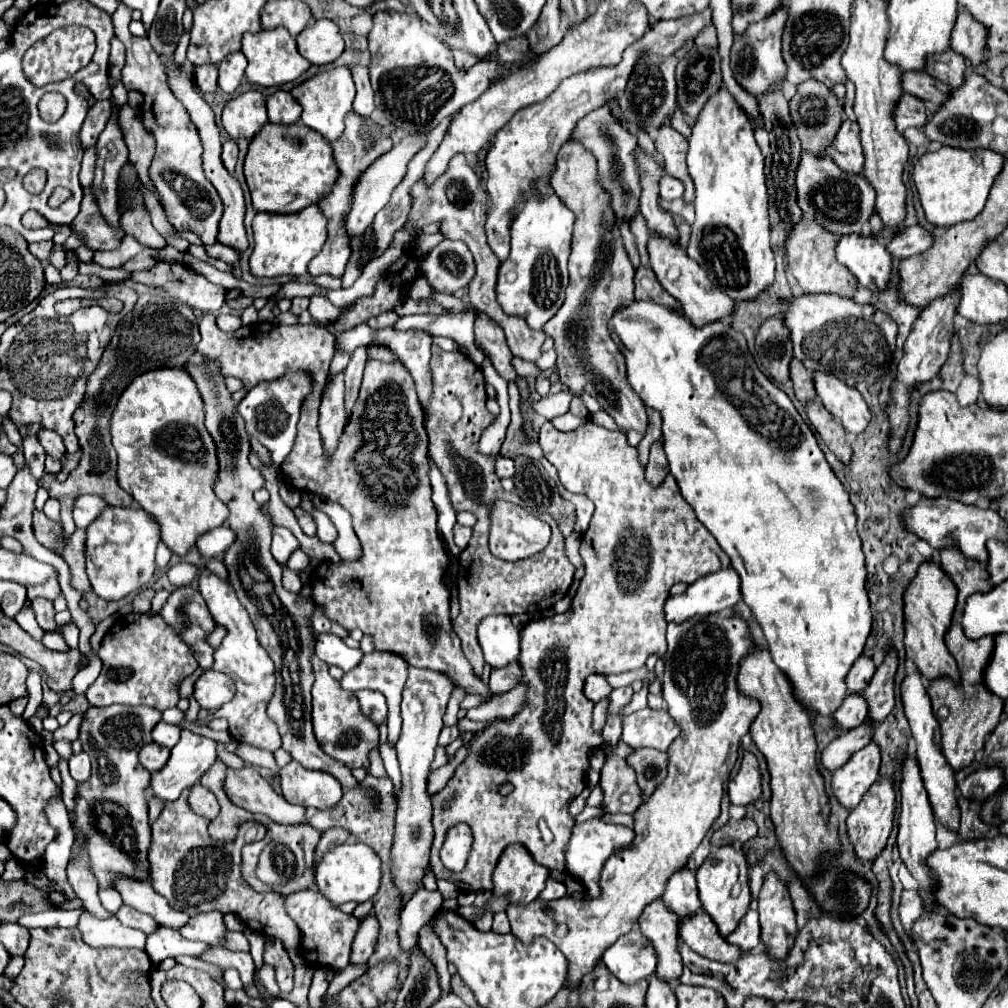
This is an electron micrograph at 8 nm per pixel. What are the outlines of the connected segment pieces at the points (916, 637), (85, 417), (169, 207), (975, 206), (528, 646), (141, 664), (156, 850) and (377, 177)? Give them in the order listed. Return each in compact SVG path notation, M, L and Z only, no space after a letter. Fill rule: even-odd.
M927 560L917 568L915 578L909 582L903 594L903 618L905 618L905 652L907 658L919 668L925 680L933 680L933 676L957 676L957 662L949 654L943 636L951 624L951 614L955 608L957 588L953 580L943 572L941 564L935 560Z
M145 292L139 296L135 308L131 314L127 314L109 346L103 352L103 360L89 376L87 382L87 394L83 404L77 408L73 420L75 420L75 434L81 444L83 458L79 466L69 474L65 482L57 482L53 476L43 474L39 480L39 486L43 486L51 498L57 498L61 502L61 524L65 534L75 532L73 524L73 502L77 496L83 494L97 494L105 498L111 506L123 506L129 508L133 504L133 498L117 484L117 454L111 446L111 434L109 434L109 420L111 412L121 396L121 392L141 374L147 370L155 370L161 366L183 366L189 356L197 350L199 344L199 328L197 318L193 314L193 308L187 304L181 304L179 300L169 300L165 292Z
M123 2L119 5L112 20L115 24L115 36L127 48L123 84L127 90L139 90L143 94L141 120L143 120L145 130L151 132L155 138L155 156L149 166L149 178L161 196L161 206L171 226L177 228L179 232L191 230L201 236L203 244L213 244L219 232L223 204L213 184L209 184L209 180L205 178L203 162L201 162L203 146L197 134L197 126L191 122L183 104L173 96L169 82L167 82L165 66L159 60L159 56L153 52L149 40L137 38L129 32L129 22L131 22L129 6L125 6Z
M943 146L935 152L923 154L913 168L913 182L927 222L933 226L949 226L961 220L973 220L985 208L985 200L1001 168L1003 156L997 152L985 152L981 148L965 152L961 148Z
M591 420L577 430L559 432L551 422L545 422L539 430L539 444L545 458L557 468L561 484L575 494L585 494L595 504L595 514L587 532L583 534L579 554L585 562L585 576L577 588L571 608L565 614L555 614L551 618L539 618L529 622L521 630L521 656L519 664L523 678L519 684L527 684L527 704L507 718L497 718L493 724L485 726L481 732L473 734L473 742L467 758L457 766L453 778L447 786L437 792L433 802L433 830L435 838L431 844L431 866L435 878L465 886L473 892L491 890L491 874L499 862L503 850L511 844L521 844L533 856L533 860L549 870L565 870L563 848L569 842L569 832L573 828L573 818L567 808L573 798L585 788L585 772L589 768L589 754L595 746L601 746L601 734L591 728L593 702L583 694L583 682L589 674L619 674L635 668L643 668L649 656L659 656L667 652L665 630L667 622L663 618L663 606L669 596L669 590L675 582L691 584L705 574L719 572L729 568L729 558L721 552L721 546L707 528L693 516L693 508L685 504L673 474L669 474L659 486L653 486L645 480L645 468L639 462L637 448L627 444L623 432L611 432L603 426L593 424ZM505 782L511 782L515 790L505 798L497 788ZM447 798L453 798L449 810L443 810L441 804ZM545 818L555 840L545 844L537 822ZM457 824L469 824L473 832L473 844L467 858L467 864L461 872L451 872L443 866L439 850L445 842L447 830Z
M131 612L119 616L103 638L97 654L103 662L99 678L89 686L87 700L91 706L149 706L167 710L179 702L179 684L197 670L191 646L159 616Z
M183 792L173 804L165 804L157 824L153 824L153 840L149 846L149 882L153 890L167 898L167 902L189 916L217 910L221 914L237 914L253 932L265 938L281 940L283 946L299 946L299 928L285 912L281 894L255 892L241 876L241 848L249 842L263 840L267 828L257 822L241 824L235 844L223 844L225 850L195 850L215 846L209 840L209 820L195 814L187 802L189 792Z
M403 136L401 142L397 142L385 156L379 156L373 164L369 164L367 170L363 170L363 174L357 178L355 186L353 186L353 194L351 194L351 210L345 216L345 232L347 238L353 240L357 236L361 236L365 232L365 228L373 222L375 214L389 202L393 190L397 188L397 184L403 180L405 172L407 172L407 164L409 160L423 148L425 138L423 136Z

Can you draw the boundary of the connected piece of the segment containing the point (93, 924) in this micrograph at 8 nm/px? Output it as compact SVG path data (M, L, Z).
M83 912L77 926L83 934L83 940L93 948L145 948L145 934L135 928L123 926L117 916L97 918L91 912Z

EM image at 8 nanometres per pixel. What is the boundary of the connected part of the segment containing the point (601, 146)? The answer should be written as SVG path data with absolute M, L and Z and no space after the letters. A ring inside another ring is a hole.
M601 106L597 110L593 110L591 114L587 114L583 120L577 122L577 128L571 134L571 140L581 140L581 144L585 144L585 148L589 148L597 160L599 160L599 176L601 182L605 184L605 190L613 196L611 206L617 212L617 218L633 218L637 208L639 208L639 172L637 172L637 164L633 160L633 148L637 144L637 138L627 132L611 114L609 108Z

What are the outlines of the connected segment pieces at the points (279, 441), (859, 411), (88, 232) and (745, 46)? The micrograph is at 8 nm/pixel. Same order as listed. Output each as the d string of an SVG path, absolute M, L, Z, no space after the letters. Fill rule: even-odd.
M291 370L281 376L281 380L271 380L271 382L259 382L255 388L249 390L249 394L239 402L239 414L245 418L247 432L251 436L257 436L259 442L271 452L271 460L275 464L281 464L285 456L293 448L293 440L297 436L297 422L299 422L299 412L303 406L303 400L311 394L311 384L313 378L309 372L297 372Z
M815 372L813 382L823 406L847 432L861 434L869 426L871 412L857 388L849 388L829 372Z
M83 188L83 202L81 210L71 222L71 230L81 238L85 246L91 250L113 250L121 246L121 238L125 236L123 228L113 228L105 222L103 214L99 212L97 200L91 188Z
M787 4L771 12L767 18L749 24L749 28L743 34L735 34L735 42L731 46L731 68L737 82L753 96L759 96L759 92L765 92L765 88L769 88L771 82L781 82L785 76L785 62L781 56L781 34L785 20Z

